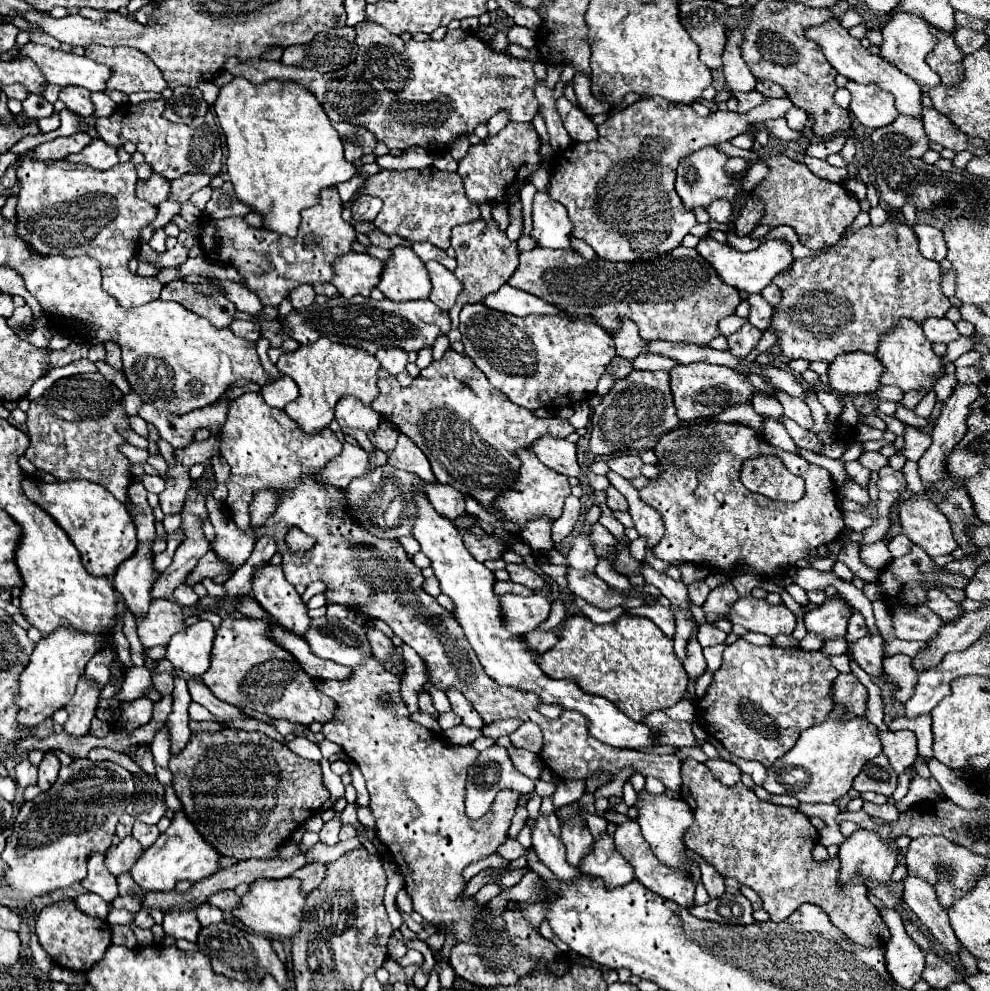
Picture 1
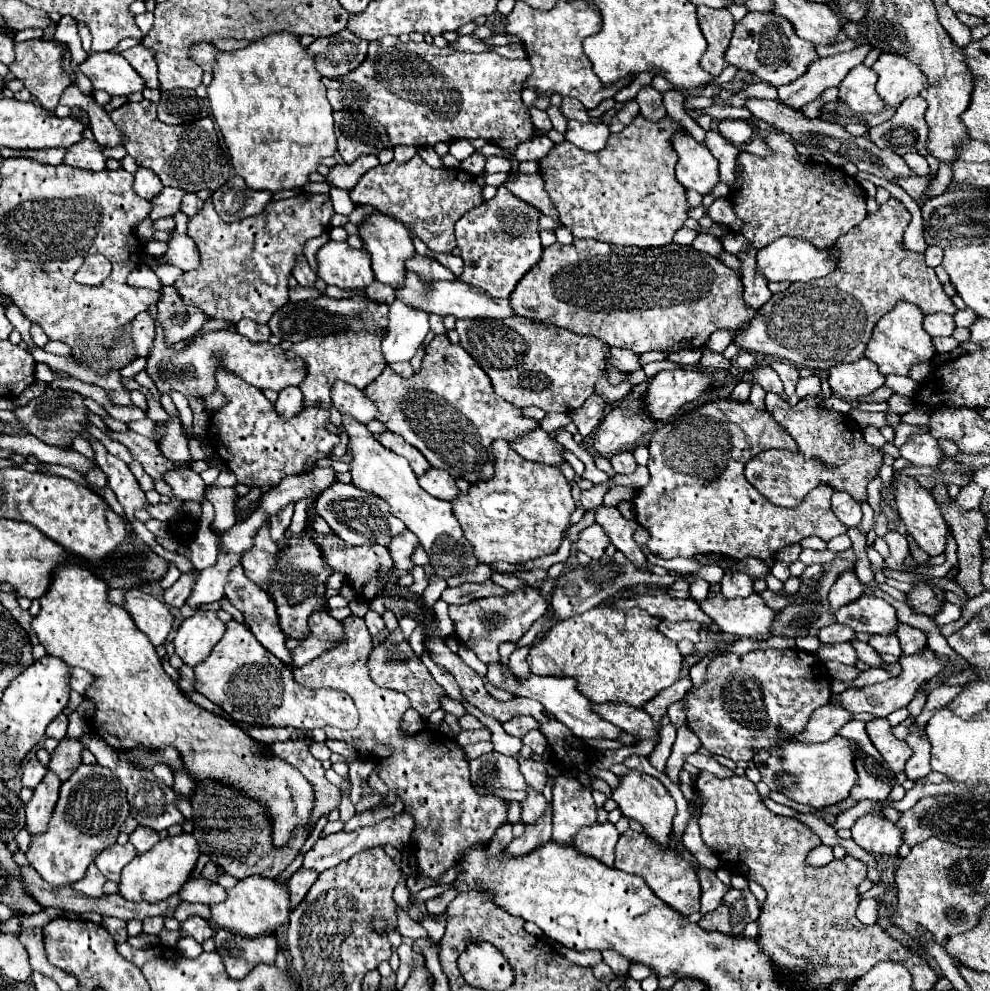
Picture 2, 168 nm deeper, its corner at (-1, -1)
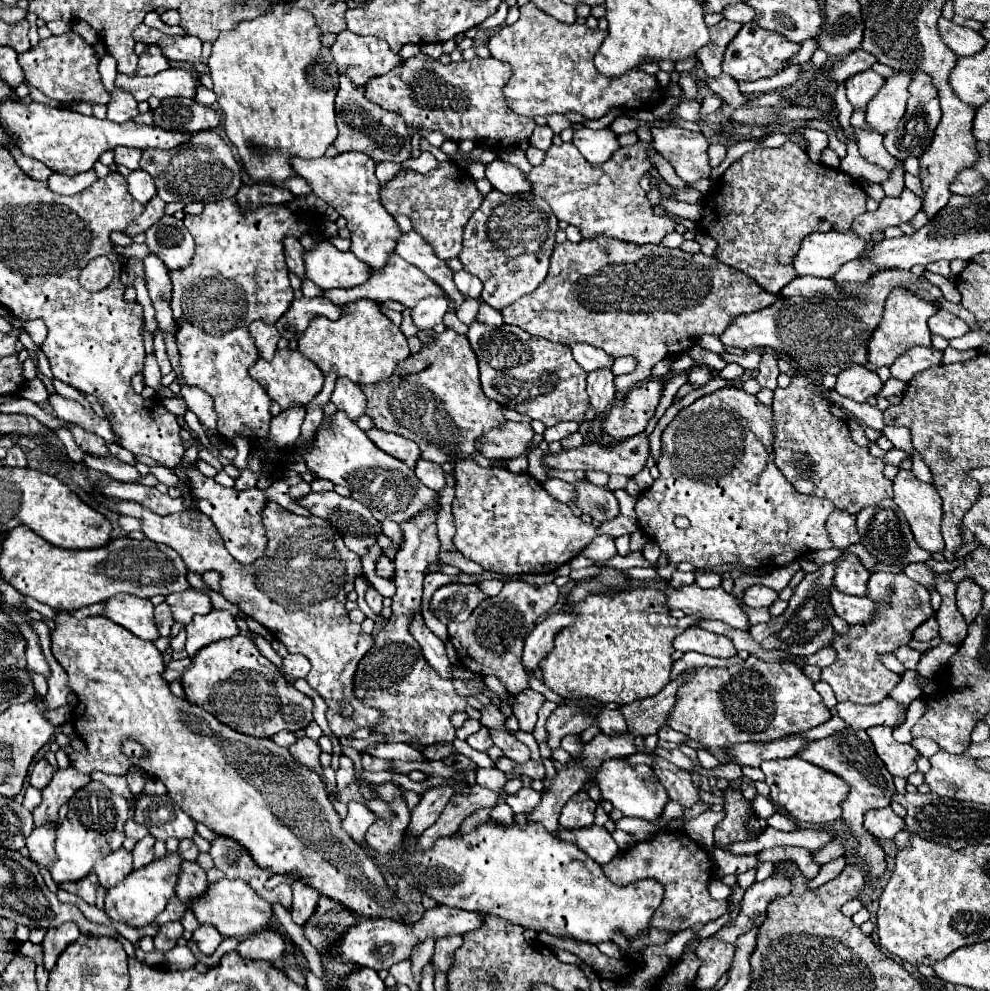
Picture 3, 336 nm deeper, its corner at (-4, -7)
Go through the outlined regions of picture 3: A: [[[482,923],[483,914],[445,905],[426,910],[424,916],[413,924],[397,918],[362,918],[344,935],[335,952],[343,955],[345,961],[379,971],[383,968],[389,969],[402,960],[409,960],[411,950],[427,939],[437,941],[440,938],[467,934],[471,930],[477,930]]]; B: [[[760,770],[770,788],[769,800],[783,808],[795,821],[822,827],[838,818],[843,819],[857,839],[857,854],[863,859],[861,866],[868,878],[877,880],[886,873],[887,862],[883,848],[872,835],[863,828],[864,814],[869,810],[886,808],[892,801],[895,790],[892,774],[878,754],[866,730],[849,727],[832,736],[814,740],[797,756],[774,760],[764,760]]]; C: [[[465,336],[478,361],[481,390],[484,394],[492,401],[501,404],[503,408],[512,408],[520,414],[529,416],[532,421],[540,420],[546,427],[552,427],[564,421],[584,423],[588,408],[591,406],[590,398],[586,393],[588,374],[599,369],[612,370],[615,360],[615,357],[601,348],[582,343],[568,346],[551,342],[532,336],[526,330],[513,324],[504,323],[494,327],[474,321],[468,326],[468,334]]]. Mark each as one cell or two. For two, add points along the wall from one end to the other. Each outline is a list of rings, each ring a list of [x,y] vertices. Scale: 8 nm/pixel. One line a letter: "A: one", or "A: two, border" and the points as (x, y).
A: one
B: two, border (799, 754), (804, 759), (833, 771), (849, 785), (849, 791), (841, 803), (841, 817)
C: two, border (571, 346), (573, 358), (588, 372)

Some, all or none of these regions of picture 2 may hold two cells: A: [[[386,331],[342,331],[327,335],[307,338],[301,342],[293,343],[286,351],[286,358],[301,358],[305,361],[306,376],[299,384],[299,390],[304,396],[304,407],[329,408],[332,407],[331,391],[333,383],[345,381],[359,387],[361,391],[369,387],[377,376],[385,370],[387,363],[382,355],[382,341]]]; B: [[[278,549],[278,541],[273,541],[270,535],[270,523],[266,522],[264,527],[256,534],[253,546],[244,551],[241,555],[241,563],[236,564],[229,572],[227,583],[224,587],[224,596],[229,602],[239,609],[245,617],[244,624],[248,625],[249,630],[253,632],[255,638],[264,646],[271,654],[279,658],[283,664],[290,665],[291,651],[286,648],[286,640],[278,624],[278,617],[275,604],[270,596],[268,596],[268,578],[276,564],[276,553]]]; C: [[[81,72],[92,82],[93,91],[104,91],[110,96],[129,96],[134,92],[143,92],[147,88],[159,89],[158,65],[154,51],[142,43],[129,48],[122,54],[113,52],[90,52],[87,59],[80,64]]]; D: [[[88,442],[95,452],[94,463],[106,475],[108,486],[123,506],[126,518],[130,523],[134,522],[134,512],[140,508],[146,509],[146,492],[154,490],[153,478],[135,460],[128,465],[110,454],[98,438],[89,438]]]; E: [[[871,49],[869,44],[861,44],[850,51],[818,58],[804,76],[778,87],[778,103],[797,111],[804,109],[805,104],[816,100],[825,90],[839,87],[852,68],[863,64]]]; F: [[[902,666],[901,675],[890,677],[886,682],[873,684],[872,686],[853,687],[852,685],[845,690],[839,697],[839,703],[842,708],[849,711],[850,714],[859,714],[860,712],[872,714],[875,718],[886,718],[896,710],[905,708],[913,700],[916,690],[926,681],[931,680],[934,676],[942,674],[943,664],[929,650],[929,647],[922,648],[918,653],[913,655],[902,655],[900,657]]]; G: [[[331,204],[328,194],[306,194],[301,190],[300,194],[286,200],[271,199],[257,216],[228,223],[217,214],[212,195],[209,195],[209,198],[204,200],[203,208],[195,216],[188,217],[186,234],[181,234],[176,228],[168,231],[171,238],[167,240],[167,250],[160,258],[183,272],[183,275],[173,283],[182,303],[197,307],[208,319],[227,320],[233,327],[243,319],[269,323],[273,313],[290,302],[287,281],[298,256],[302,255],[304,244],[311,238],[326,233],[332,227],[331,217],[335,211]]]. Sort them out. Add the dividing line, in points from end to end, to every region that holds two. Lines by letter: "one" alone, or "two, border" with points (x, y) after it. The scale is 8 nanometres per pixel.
A: one
B: two, border (241, 563), (243, 572), (259, 587), (266, 590)
C: two, border (122, 54), (135, 70), (146, 86)
D: two, border (128, 465), (127, 467), (135, 477), (138, 486), (145, 493)
E: one
F: one
G: two, border (185, 235), (188, 235), (196, 246), (199, 265), (192, 270), (183, 272)

